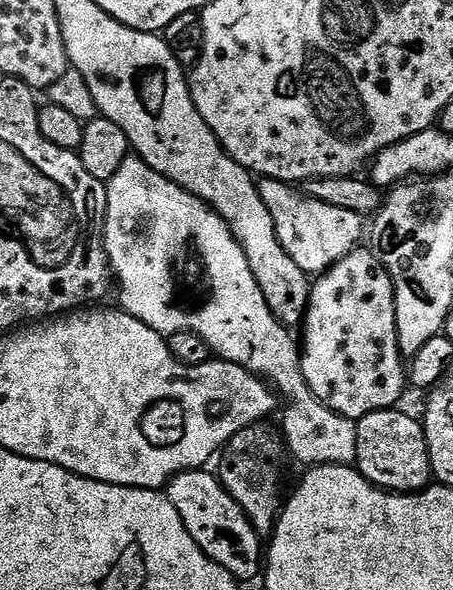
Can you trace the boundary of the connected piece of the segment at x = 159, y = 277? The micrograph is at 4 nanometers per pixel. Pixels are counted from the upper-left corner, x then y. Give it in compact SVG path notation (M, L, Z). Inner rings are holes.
M136 155L129 156L123 163L123 167L119 167L119 171L115 171L115 175L105 186L105 194L107 195L107 211L105 212L105 254L109 256L109 268L121 280L121 301L120 308L126 313L130 313L135 319L139 319L143 323L147 323L147 327L151 327L155 331L159 331L166 338L174 337L176 333L194 333L199 335L203 340L209 342L210 350L220 360L230 361L236 365L241 365L247 371L260 375L282 398L289 400L289 410L285 413L285 429L283 428L283 440L286 450L305 467L314 465L347 465L354 464L357 460L358 451L358 433L357 424L350 420L349 417L339 416L338 413L331 411L321 402L317 396L311 391L311 387L307 387L307 379L303 375L303 367L301 366L301 349L299 341L292 337L290 330L282 325L280 321L275 319L275 315L271 311L271 307L267 307L267 299L263 299L263 291L259 287L259 283L255 283L255 275L251 271L251 263L247 263L247 255L243 251L243 247L233 237L231 227L220 215L212 209L205 201L200 201L195 195L191 195L183 187L176 185L171 179L167 179L159 171L155 171L146 161L141 160ZM135 217L151 217L145 227L137 227Z

